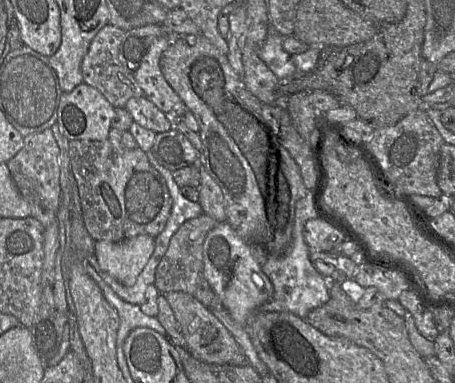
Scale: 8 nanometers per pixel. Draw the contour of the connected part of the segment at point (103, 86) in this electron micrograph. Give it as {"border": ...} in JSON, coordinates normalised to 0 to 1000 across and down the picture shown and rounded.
{"border":[[[233,63],[202,102],[193,133],[178,162],[182,217],[211,230],[253,282],[275,279],[290,253],[316,251],[312,232],[288,191],[262,157],[262,117],[273,78],[246,63]]]}

